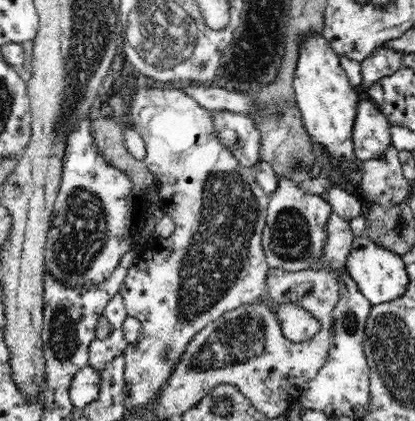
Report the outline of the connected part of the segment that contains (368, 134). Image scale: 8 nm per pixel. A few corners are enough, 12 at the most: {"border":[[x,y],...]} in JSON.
{"border":[[360,94],[353,133],[362,161],[392,145],[391,123]]}

